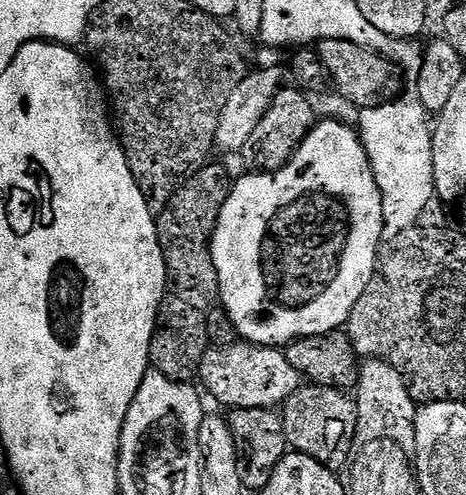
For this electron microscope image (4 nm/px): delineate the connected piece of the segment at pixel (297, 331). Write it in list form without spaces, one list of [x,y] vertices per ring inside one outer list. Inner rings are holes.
[[[325,119],[316,124],[309,136],[299,145],[297,152],[289,158],[289,163],[283,165],[277,171],[264,173],[249,173],[241,180],[234,182],[229,188],[229,196],[219,213],[217,228],[218,233],[218,257],[217,267],[223,269],[222,285],[225,293],[220,299],[220,306],[225,306],[233,327],[238,331],[240,338],[246,343],[254,343],[257,347],[284,348],[286,345],[298,342],[302,339],[325,337],[336,327],[344,328],[349,321],[351,309],[355,309],[355,301],[363,297],[367,285],[373,279],[377,270],[379,248],[383,243],[383,211],[381,209],[381,194],[377,188],[377,182],[369,168],[369,158],[365,152],[365,146],[361,144],[361,136],[352,126],[340,123],[337,119]]]

